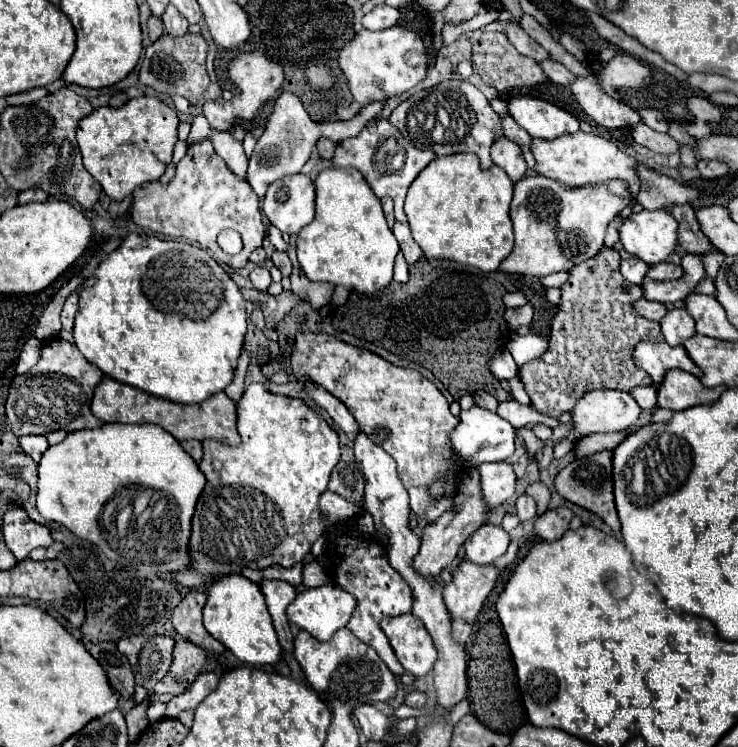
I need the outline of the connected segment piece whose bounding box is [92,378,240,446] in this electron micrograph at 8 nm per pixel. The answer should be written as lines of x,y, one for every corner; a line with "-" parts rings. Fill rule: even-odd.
104,378
92,398
92,412
102,422
134,422
134,424
158,424
170,434
174,434
176,440
216,440
226,446
238,446
240,434
236,430
236,406
234,402
224,394
218,392
214,398
204,400
200,406
182,406
168,400
162,400
158,396
150,396
138,388
132,388
128,384
122,384
112,378

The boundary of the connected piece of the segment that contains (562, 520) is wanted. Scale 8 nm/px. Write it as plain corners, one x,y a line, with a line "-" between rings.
554,508
554,510
546,510
542,516
536,518
534,522
534,530
540,538
544,540
558,540
566,530
568,524
572,520
572,510
568,508

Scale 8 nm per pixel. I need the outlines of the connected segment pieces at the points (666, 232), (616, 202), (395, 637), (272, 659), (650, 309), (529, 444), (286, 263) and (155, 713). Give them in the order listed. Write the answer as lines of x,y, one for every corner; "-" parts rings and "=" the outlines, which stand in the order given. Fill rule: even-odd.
666,210
628,214
620,226
620,242
628,254
648,266
666,262
678,246
678,222
=
546,176
522,178
514,186
514,198
510,204
510,218
516,236
514,250
500,264
500,270
506,274
542,278
552,272
574,268
602,248
608,222
618,216
630,200
630,192
622,182
566,188
=
414,614
384,618
380,626
392,644
398,662
408,674
422,678
432,672
436,662
436,648
428,630
=
224,576
210,586
208,600
204,606
204,628
242,662
276,664
282,658
282,648
272,626
266,598
260,592
260,586
246,576
=
646,298
634,302
634,310
640,316
644,316
646,320
656,320
656,322
660,322
666,316
666,312
668,312
668,308
662,302
650,302
=
526,427
521,428
519,435
525,441
526,448
531,455
535,455
543,447
543,442
535,436
532,430
=
274,250
274,254
272,254
272,258
270,258
270,260
274,262
274,266
276,266
276,268
280,268
282,276
290,276
292,264
290,264
290,258
288,258
288,254
286,254
286,252
278,252
278,250
=
152,702
150,708
148,708
148,720
150,722
158,722
166,716
166,702

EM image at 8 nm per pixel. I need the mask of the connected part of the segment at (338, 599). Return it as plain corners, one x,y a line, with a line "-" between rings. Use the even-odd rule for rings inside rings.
324,584
324,586
318,586
318,588
306,588
286,608
288,622
296,624
300,630
306,630
310,636
314,636
320,642
330,640
336,630
346,626
352,612
354,612
354,598
348,592
342,592
340,588
334,588
334,584

